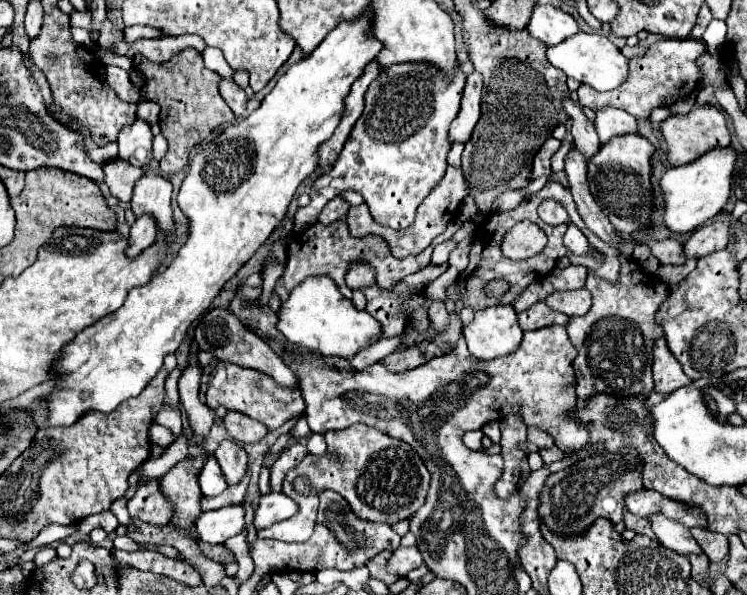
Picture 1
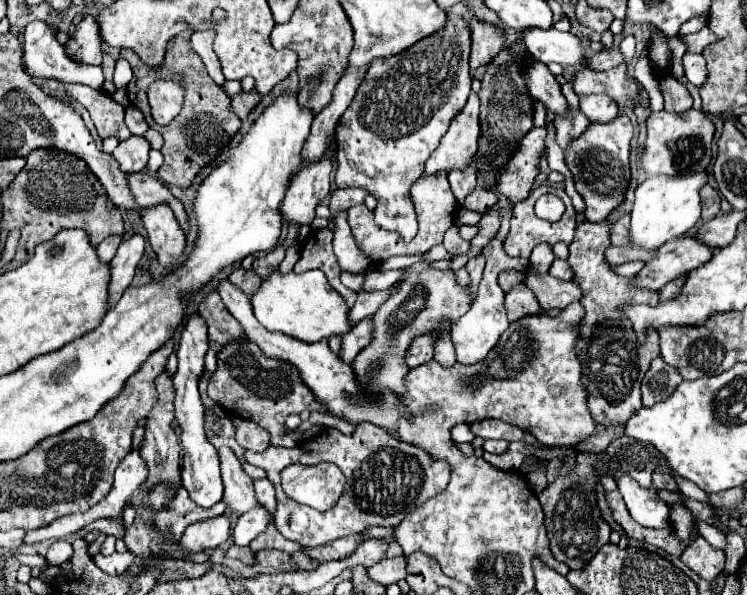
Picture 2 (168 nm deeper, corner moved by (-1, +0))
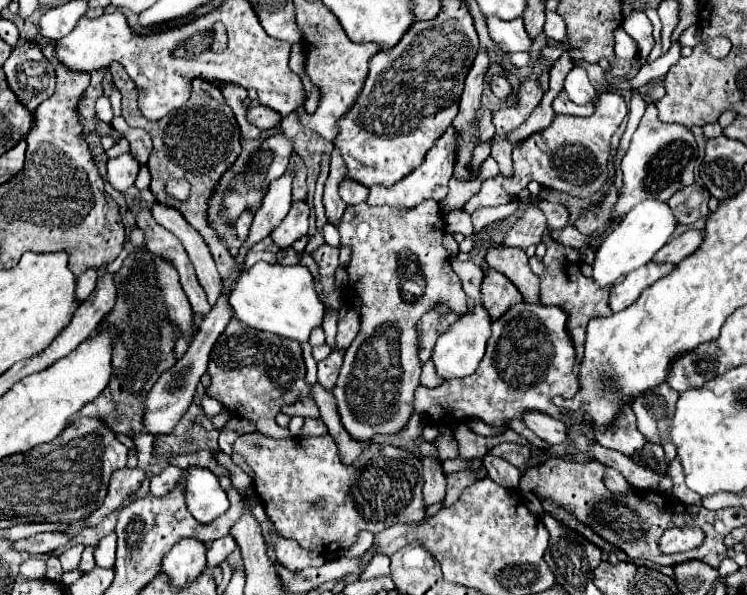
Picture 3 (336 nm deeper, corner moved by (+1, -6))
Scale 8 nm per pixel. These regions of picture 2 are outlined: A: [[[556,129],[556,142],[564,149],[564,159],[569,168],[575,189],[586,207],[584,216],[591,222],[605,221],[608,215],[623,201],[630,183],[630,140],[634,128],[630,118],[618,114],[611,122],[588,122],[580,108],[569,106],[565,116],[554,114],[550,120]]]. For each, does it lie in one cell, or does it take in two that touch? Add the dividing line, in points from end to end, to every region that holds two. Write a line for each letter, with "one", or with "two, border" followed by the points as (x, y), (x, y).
A: two, border (590, 122), (578, 135), (565, 149)

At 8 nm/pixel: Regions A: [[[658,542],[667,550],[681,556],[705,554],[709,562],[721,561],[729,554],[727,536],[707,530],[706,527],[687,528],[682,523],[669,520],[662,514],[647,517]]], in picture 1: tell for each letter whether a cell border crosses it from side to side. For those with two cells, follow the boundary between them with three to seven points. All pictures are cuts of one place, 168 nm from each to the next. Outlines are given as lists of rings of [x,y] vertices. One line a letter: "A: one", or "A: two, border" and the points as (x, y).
A: two, border (689, 528), (693, 539), (704, 553)

